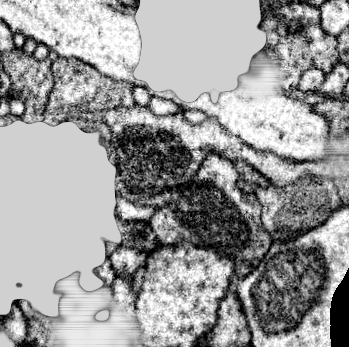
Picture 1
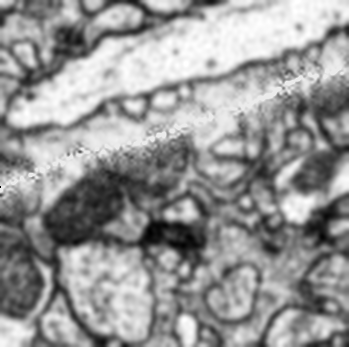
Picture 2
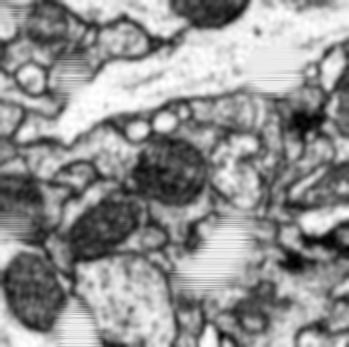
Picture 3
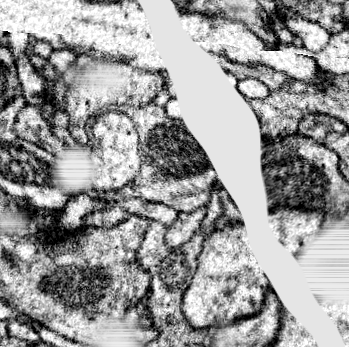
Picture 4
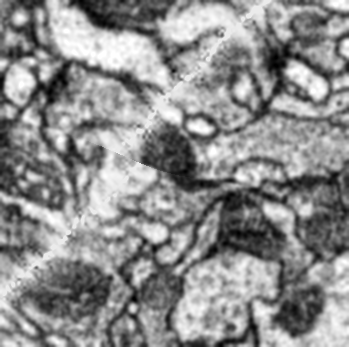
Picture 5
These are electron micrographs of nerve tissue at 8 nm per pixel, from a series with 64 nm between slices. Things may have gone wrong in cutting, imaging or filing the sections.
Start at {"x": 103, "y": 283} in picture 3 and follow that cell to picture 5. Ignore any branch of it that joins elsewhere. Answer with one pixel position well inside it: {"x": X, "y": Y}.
{"x": 215, "y": 308}

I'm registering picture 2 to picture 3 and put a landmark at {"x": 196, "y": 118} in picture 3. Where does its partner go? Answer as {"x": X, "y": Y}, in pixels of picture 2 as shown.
{"x": 195, "y": 100}

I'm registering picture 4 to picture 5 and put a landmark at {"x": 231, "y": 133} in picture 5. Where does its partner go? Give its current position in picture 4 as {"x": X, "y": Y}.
{"x": 282, "y": 92}

